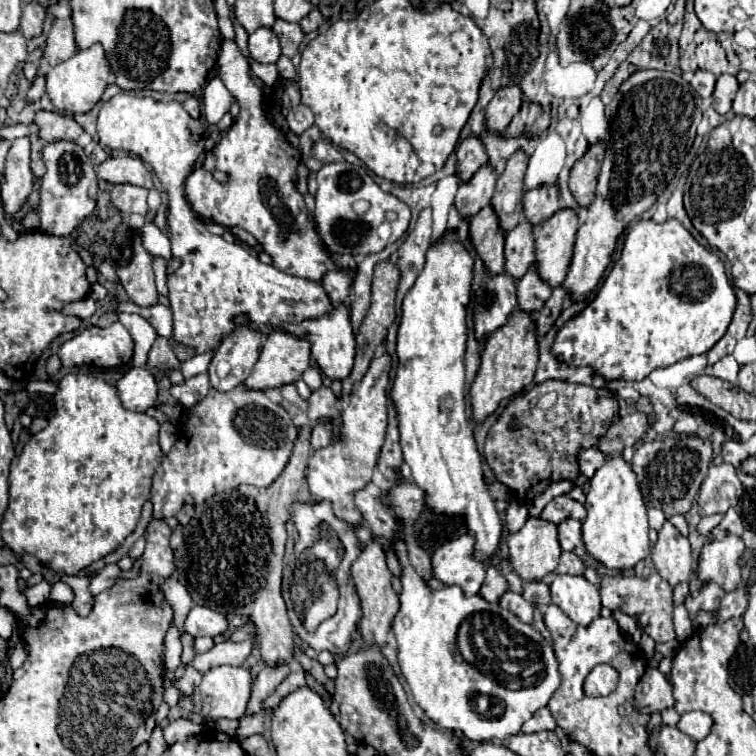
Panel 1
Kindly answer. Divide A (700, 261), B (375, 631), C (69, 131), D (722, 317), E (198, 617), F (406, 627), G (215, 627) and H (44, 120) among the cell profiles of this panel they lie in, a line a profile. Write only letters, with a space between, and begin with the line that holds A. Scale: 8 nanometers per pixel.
A D
B
C H
E G
F

